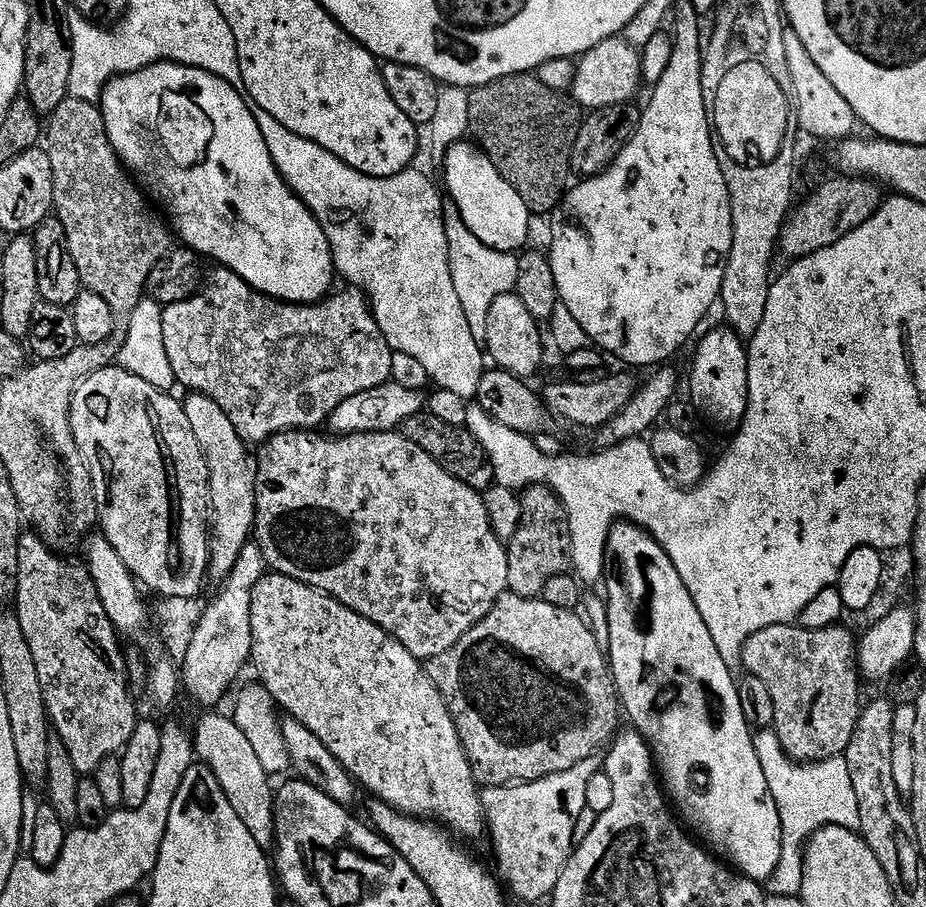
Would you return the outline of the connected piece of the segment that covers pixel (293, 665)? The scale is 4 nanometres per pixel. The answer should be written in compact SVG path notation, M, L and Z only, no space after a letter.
M269 571L260 579L258 586L254 586L254 598L250 598L250 630L254 630L254 642L252 643L251 663L256 664L256 672L259 683L276 699L277 705L293 720L302 722L344 769L352 775L353 780L361 789L373 792L375 799L382 804L389 804L399 812L405 812L407 816L415 816L417 820L435 822L443 826L453 837L464 840L480 840L486 836L486 821L484 818L484 803L480 797L482 788L476 783L472 773L472 764L468 760L466 750L460 741L460 735L456 729L454 718L434 682L428 676L428 669L402 642L398 642L386 630L382 630L374 622L362 618L362 614L354 614L342 602L338 602L332 596L319 592L317 588L306 586L294 578L284 576L280 572Z

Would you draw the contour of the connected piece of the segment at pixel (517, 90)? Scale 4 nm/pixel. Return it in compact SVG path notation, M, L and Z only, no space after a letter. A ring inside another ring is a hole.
M520 73L518 75L507 76L504 79L495 80L493 83L488 83L484 87L473 88L469 91L470 98L470 130L477 142L477 145L481 147L491 162L494 163L495 168L502 178L506 179L506 182L510 183L510 186L514 187L514 190L521 195L522 202L525 203L526 208L530 214L551 215L556 208L559 207L560 201L564 197L564 193L568 182L566 182L568 176L571 175L571 159L573 154L573 148L577 144L578 134L580 133L581 126L583 124L584 110L575 99L571 97L569 93L564 93L556 90L552 90L550 87L542 83L533 73Z

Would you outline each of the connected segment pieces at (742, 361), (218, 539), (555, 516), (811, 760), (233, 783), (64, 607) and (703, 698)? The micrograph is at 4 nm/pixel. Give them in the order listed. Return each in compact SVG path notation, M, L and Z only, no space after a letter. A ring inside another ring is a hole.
M727 326L706 332L699 337L700 345L692 360L690 400L703 419L705 416L714 427L732 434L744 421L748 405L748 349L741 336Z
M192 392L188 397L183 397L186 422L198 438L198 446L206 458L208 467L208 506L210 509L210 535L208 538L208 575L216 582L222 582L234 570L234 562L238 562L238 554L242 554L242 546L250 543L256 522L256 472L253 461L250 459L249 445L245 444L238 430L234 430L234 422L226 418L226 410L214 402L214 398L206 398L201 392Z
M533 484L519 493L521 522L518 534L507 541L508 550L508 591L527 600L544 595L546 582L569 571L572 559L572 539L568 519L560 500L552 489L543 484Z
M799 623L770 626L766 630L758 630L758 634L750 637L740 652L743 671L747 675L762 678L762 683L766 686L766 690L770 690L770 698L774 702L774 731L776 736L782 742L788 757L791 760L799 760L801 764L818 764L822 760L829 760L835 756L843 756L846 749L850 746L850 742L854 738L854 730L858 726L858 718L862 711L862 703L860 704L860 682L862 683L862 675L857 667L858 640L856 636L852 637L850 629L844 627L837 626L835 628L823 628L822 630L806 630L800 627Z
M204 714L194 727L196 755L218 778L218 786L222 786L226 798L230 798L230 806L238 810L238 818L242 818L246 830L250 830L254 842L258 842L258 846L266 850L271 849L276 843L276 797L273 781L268 772L262 770L256 751L251 748L246 734L238 730L231 715L212 715L216 714Z
M25 531L18 542L18 586L14 611L22 622L22 630L38 666L51 727L55 735L62 738L66 750L70 750L70 762L74 762L79 772L95 774L102 762L123 753L136 729L138 715L132 701L133 685L128 675L128 660L120 649L122 640L106 614L106 606L102 606L98 598L92 576L83 563L75 564L72 558L52 551L35 531Z
M613 523L612 529L608 531L608 541L604 551L604 574L606 585L608 584L606 603L610 618L610 646L606 649L606 655L616 683L616 692L620 695L623 715L627 719L628 716L632 719L631 727L642 734L642 738L652 749L654 764L658 769L658 776L662 781L667 799L674 805L679 819L721 861L727 862L740 875L750 880L757 882L769 880L778 870L779 859L782 857L782 819L778 814L778 806L770 794L770 786L766 786L766 774L762 774L762 762L758 762L758 754L754 750L753 729L746 722L746 714L742 714L742 702L738 698L738 680L737 677L732 677L735 676L733 669L728 668L726 662L722 662L722 654L718 654L718 646L714 646L714 638L710 638L710 630L706 630L706 622L702 622L702 614L698 614L698 606L694 606L694 598L690 598L690 590L686 590L686 582L678 578L678 570L674 562L670 562L666 550L662 550L662 546L651 534L639 528L637 524Z

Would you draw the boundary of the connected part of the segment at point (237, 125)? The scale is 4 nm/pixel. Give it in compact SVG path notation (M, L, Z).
M161 62L146 66L137 72L113 78L104 88L104 97L100 99L98 107L100 113L104 115L110 146L114 146L121 164L135 177L141 189L161 209L164 207L172 215L172 220L170 219L171 227L174 229L175 235L176 232L180 235L181 242L179 243L185 249L191 249L200 258L209 256L210 259L217 260L215 263L219 267L238 274L238 278L245 280L256 292L269 296L272 300L283 300L286 304L317 304L319 300L325 299L333 291L332 276L334 277L334 269L330 242L326 238L318 218L314 218L312 211L292 193L291 186L282 178L278 166L274 166L274 158L270 158L266 138L262 138L262 130L258 130L253 105L249 103L245 93L237 85L231 84L229 80L218 78L206 70L198 70L185 64Z

